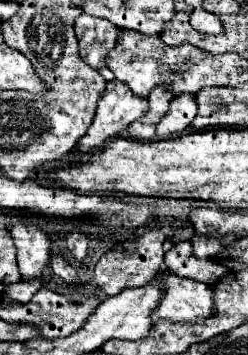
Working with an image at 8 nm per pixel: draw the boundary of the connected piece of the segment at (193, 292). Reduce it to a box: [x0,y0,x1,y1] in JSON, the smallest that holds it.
[152,272,214,322]

